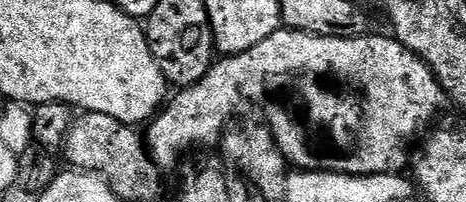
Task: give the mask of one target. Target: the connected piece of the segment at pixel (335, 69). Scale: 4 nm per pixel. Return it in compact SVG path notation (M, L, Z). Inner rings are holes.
M284 26L278 28L275 34L271 34L271 38L263 38L263 42L259 42L259 46L251 46L251 50L247 50L238 56L227 56L218 59L210 68L208 74L203 78L199 78L199 82L195 82L191 86L174 91L171 99L158 111L148 125L149 133L144 133L143 139L148 147L149 155L157 167L162 170L173 168L177 164L177 159L194 144L197 148L209 148L220 145L227 129L234 123L233 116L237 116L244 110L245 104L261 104L268 98L272 92L278 92L281 100L285 104L293 103L297 107L297 112L301 115L301 120L293 112L284 112L281 108L273 108L269 112L269 120L267 119L267 127L273 133L273 140L277 144L282 156L294 169L297 170L320 170L323 172L342 172L348 176L384 176L386 174L397 174L402 171L401 167L408 165L411 160L411 152L409 156L409 143L422 135L421 128L428 129L433 119L444 110L445 104L450 103L449 95L443 90L443 86L435 78L435 74L427 66L427 62L423 62L423 58L419 58L411 50L407 50L407 46L403 46L392 35L373 36L374 34L366 34L351 38L331 38L330 36L320 36L319 34L307 34L306 32L295 32L292 28Z

